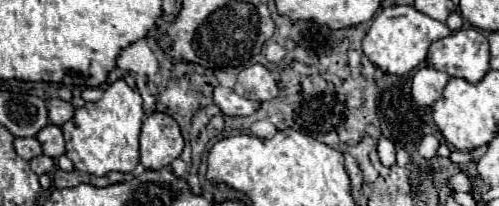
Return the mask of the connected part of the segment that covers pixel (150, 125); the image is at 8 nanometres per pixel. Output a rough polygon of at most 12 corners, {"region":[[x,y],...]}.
{"region":[[160,111],[146,117],[140,163],[162,169],[180,157],[178,123]]}

